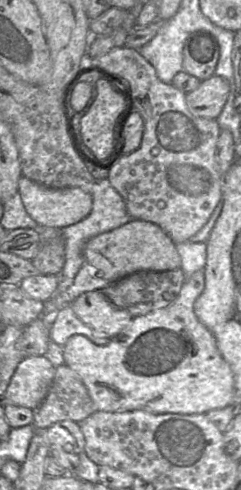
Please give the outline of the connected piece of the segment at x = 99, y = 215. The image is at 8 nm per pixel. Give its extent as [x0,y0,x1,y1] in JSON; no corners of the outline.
[58,178,133,293]

